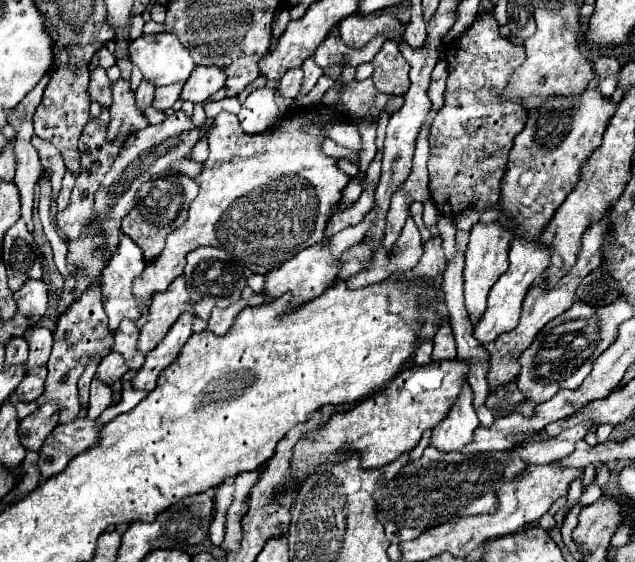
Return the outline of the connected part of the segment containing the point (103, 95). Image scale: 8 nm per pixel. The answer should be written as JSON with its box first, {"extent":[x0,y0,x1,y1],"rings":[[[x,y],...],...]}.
{"extent":[89,67,111,107],"rings":[[[97,67],[91,71],[89,97],[91,97],[91,101],[97,101],[101,107],[111,105],[111,81],[107,79],[107,73],[103,67]]]}

